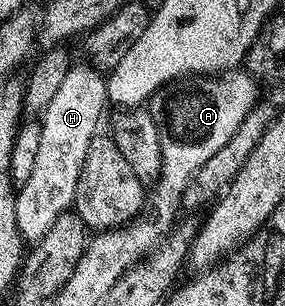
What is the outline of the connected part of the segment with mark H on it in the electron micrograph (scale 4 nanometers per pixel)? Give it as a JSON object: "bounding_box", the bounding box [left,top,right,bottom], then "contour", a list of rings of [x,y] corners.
{"bounding_box":[16,74,107,244],"contour":[[[70,74],[59,86],[51,106],[39,121],[39,154],[35,156],[31,178],[18,189],[16,200],[16,225],[22,239],[32,244],[42,240],[53,227],[60,223],[67,210],[73,208],[75,190],[83,162],[94,145],[93,135],[97,123],[107,109],[107,84],[97,76]]]}

